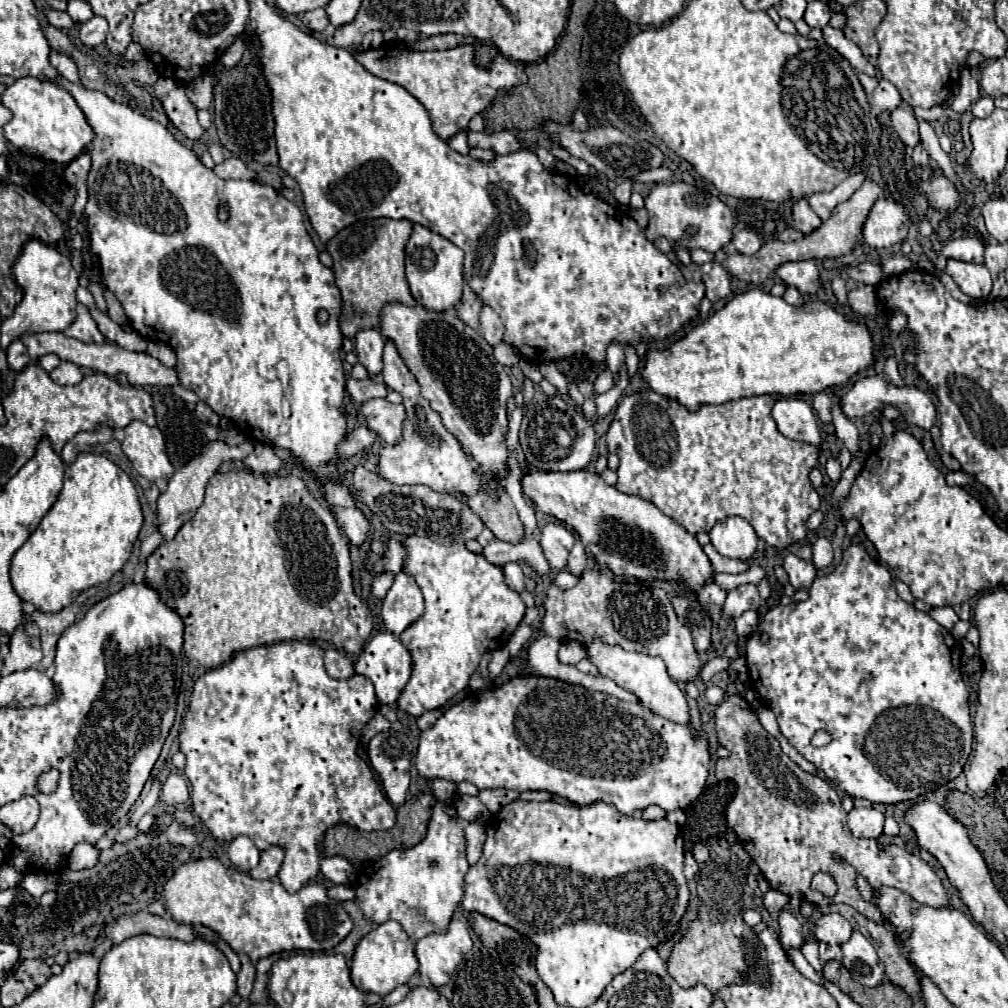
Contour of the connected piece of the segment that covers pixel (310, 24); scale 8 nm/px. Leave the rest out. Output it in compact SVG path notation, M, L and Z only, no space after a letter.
M317 8L317 10L311 10L311 12L305 12L301 16L301 22L303 26L307 26L311 32L323 32L323 28L329 24L329 18L327 18L327 12L323 8Z

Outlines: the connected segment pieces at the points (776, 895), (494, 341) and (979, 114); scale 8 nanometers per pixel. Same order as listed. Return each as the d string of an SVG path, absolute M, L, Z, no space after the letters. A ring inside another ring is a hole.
M772 888L763 897L763 904L772 905L772 912L780 912L781 908L783 910L788 902L789 897L787 895Z
M483 306L481 316L479 316L479 326L481 326L483 338L485 338L491 346L497 346L497 344L503 342L505 326L503 326L501 318L499 318L489 306Z
M981 96L975 104L973 104L973 116L975 118L987 118L993 112L993 98L991 96Z

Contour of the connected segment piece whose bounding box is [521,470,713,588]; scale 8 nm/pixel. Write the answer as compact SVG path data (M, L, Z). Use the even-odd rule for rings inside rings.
M577 470L577 472L531 472L525 474L521 480L523 492L535 502L535 506L555 516L561 522L567 522L571 528L577 530L581 542L585 544L587 554L595 556L597 562L609 568L613 574L619 576L635 576L643 580L683 580L689 588L699 588L707 580L713 578L713 568L705 552L701 550L695 536L687 534L683 526L675 520L665 516L655 504L643 500L641 496L629 496L613 486L607 486L599 474Z

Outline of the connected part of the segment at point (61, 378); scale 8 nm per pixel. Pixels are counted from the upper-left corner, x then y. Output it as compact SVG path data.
M63 360L49 376L51 376L51 380L55 380L57 384L73 386L73 384L77 384L77 382L83 378L83 372L81 372L81 368L79 368L77 364Z

